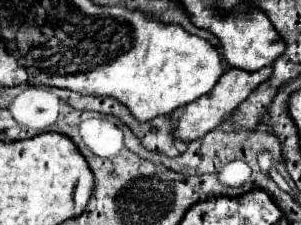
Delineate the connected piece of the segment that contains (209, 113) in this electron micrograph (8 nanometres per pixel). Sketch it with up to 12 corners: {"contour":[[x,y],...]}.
{"contour":[[230,67],[174,125],[182,141],[198,141],[226,121],[272,67]]}

